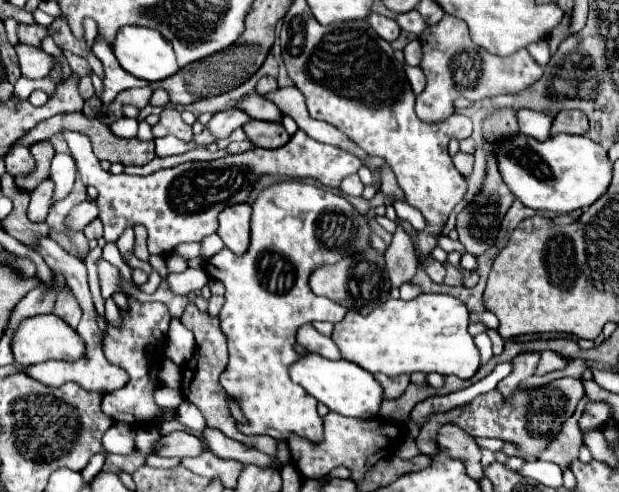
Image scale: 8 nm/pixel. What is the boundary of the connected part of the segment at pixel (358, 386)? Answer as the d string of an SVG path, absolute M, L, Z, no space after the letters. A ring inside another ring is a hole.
M305 352L299 360L289 368L289 376L293 382L301 384L313 398L323 402L329 410L339 412L343 416L353 418L373 418L379 412L379 404L383 400L383 390L375 382L373 374L351 364L349 360L327 360L317 356L315 352Z

